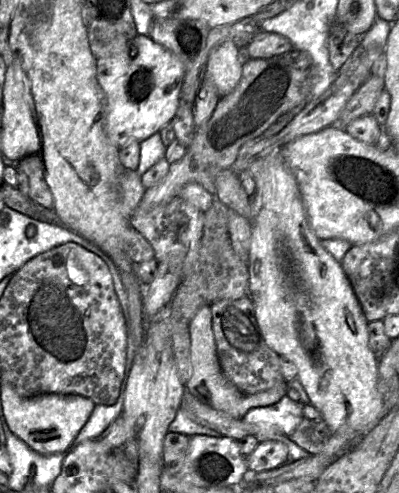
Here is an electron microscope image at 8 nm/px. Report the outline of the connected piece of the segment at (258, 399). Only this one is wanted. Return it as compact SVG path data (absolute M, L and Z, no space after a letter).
M209 305L202 306L193 316L189 326L189 334L192 372L190 379L185 384L185 389L201 403L217 411L226 412L233 417L237 417L244 415L251 408L275 404L286 395L289 388L285 380L282 380L271 389L248 395L239 391L225 377L217 355L217 347L212 328L212 312Z

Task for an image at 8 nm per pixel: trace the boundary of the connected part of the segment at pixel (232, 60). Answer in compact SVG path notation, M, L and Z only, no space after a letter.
M226 41L213 48L207 57L205 77L217 89L219 97L231 93L242 76L239 48Z

